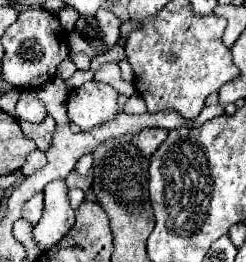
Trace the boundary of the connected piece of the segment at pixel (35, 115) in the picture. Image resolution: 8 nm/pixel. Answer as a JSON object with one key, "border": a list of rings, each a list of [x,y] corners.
{"border":[[[22,90],[20,100],[16,104],[16,116],[18,116],[18,120],[28,120],[32,124],[38,124],[48,116],[48,112],[46,112],[44,102],[38,100],[36,92]]]}

